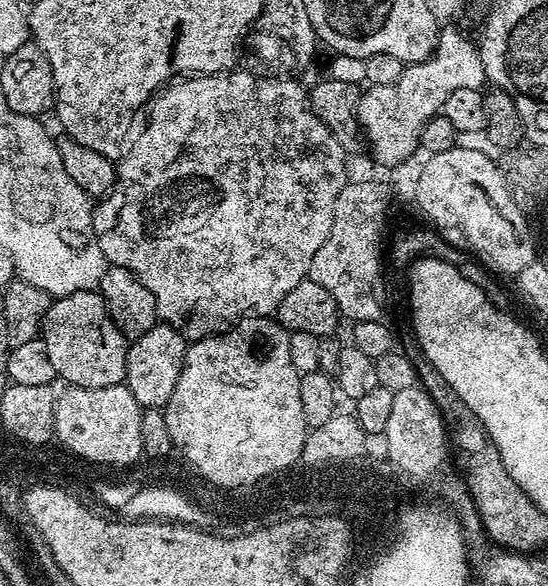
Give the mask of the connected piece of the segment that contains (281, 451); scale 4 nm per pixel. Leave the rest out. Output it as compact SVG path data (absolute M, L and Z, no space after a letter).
M274 316L246 317L225 333L188 344L181 379L177 379L164 412L175 441L186 450L190 468L209 484L235 489L250 481L258 483L263 477L290 470L290 465L302 458L309 430L305 411L301 411L301 374L289 355L290 338L291 333Z

